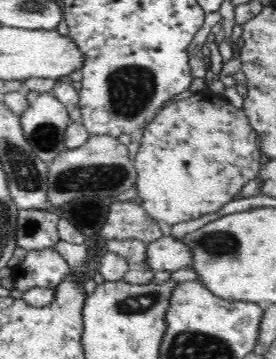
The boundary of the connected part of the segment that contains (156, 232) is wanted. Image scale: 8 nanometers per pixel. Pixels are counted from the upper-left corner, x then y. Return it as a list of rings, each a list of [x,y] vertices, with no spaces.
[[[134,201],[112,203],[106,223],[100,231],[102,241],[138,239],[148,244],[163,236],[158,223],[148,216],[142,205]]]

